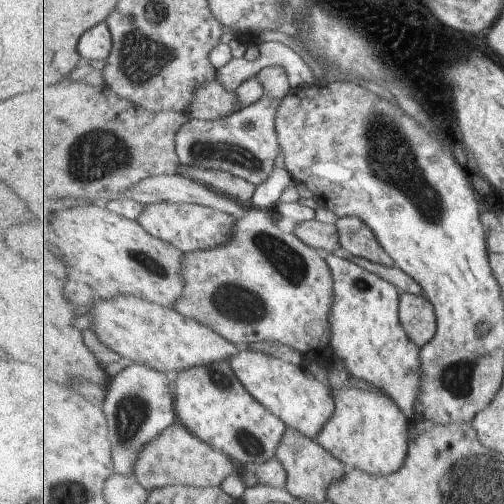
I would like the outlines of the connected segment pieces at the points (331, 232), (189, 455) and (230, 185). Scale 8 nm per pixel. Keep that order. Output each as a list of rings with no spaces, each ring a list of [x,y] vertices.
[[[317,219],[304,222],[297,221],[294,234],[301,242],[305,242],[307,246],[311,246],[319,252],[325,254],[342,252],[336,224],[327,224]]]
[[[178,420],[141,450],[133,477],[151,493],[169,486],[219,487],[225,478],[236,475],[240,478],[239,462],[191,434]]]
[[[179,164],[179,176],[187,176],[193,178],[205,186],[217,190],[219,193],[228,195],[239,203],[248,205],[253,192],[255,192],[255,184],[236,176],[228,171],[221,170],[203,170],[197,166],[183,166]]]

